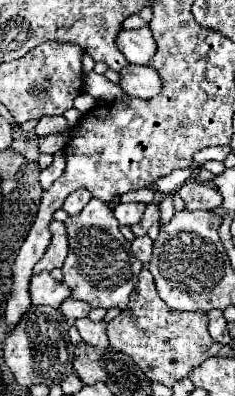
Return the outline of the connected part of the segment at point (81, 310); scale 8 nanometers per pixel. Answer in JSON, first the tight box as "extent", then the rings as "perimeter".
{"extent":[60,299,90,319],"perimeter":[[[66,299],[62,305],[60,305],[60,311],[66,319],[80,319],[80,317],[86,317],[90,313],[90,305],[86,301],[78,301],[78,299]]]}

